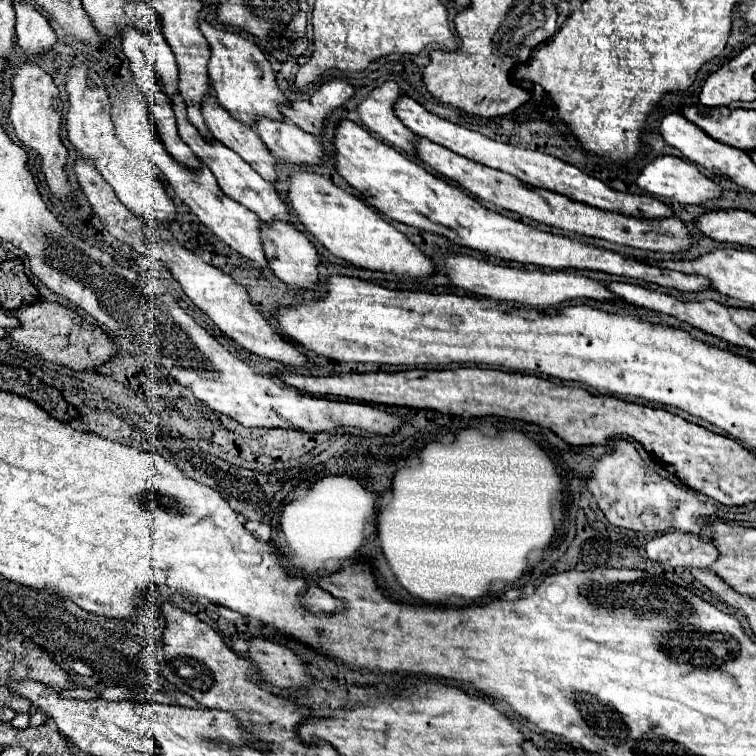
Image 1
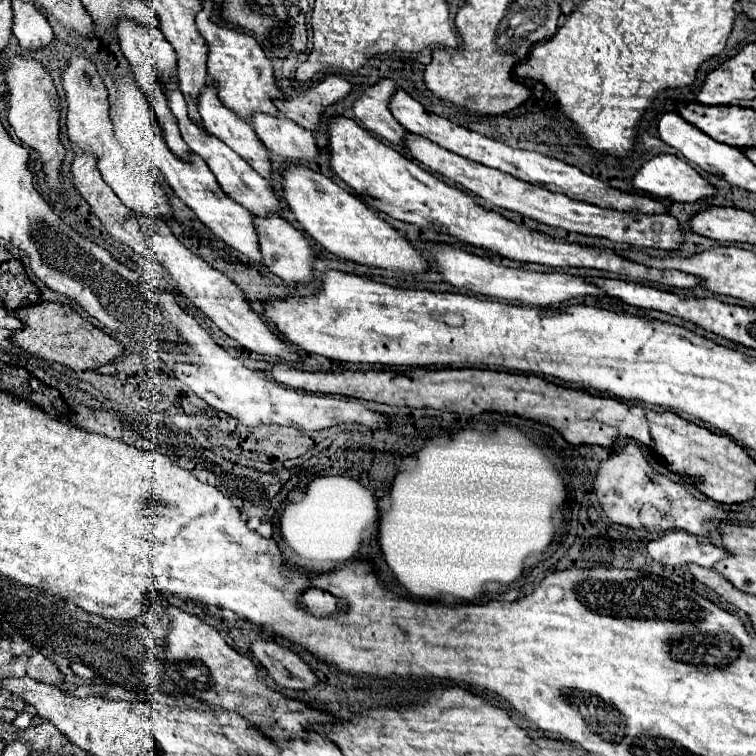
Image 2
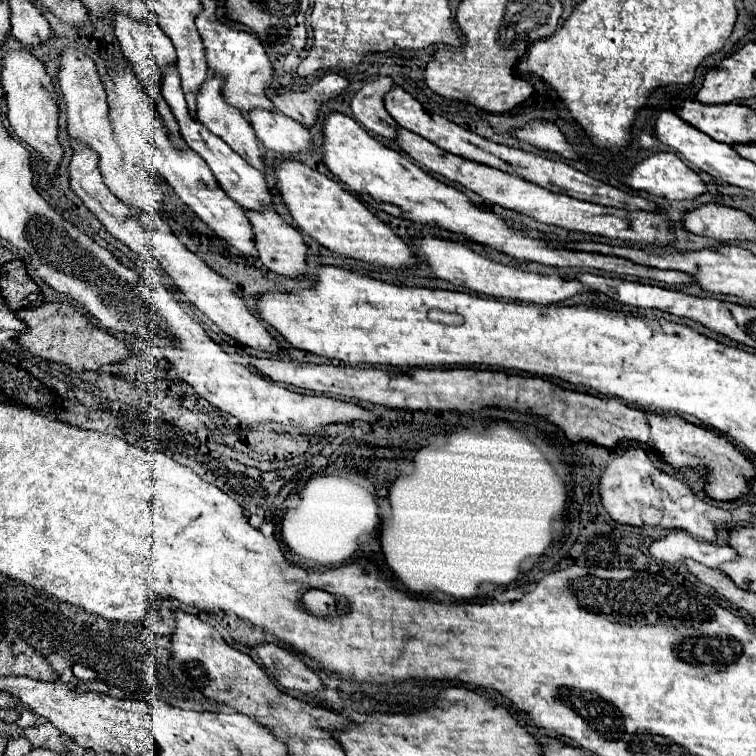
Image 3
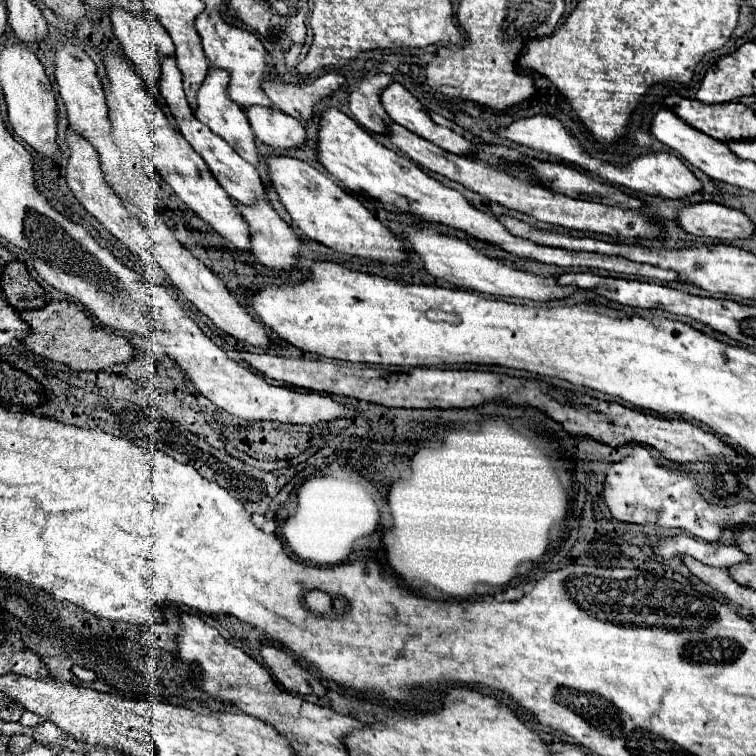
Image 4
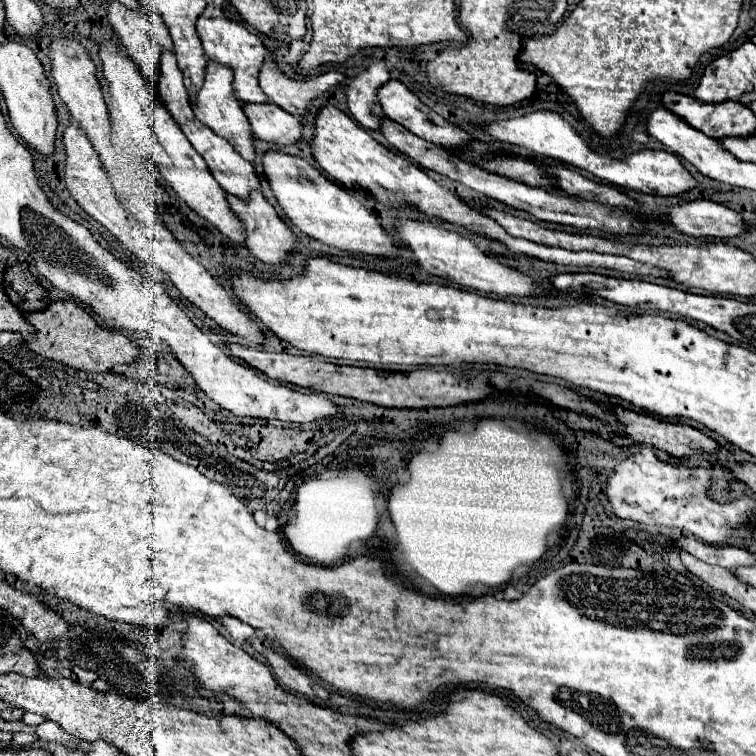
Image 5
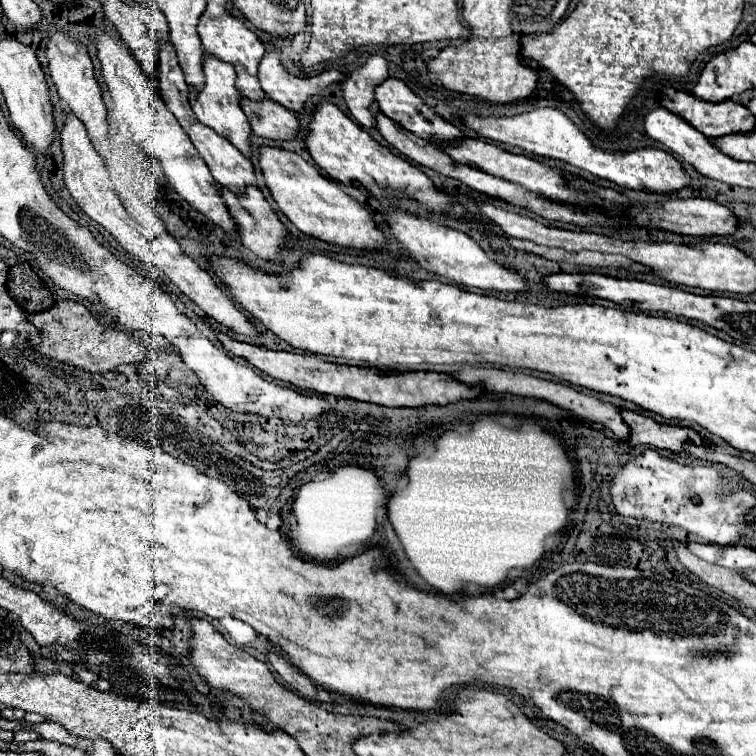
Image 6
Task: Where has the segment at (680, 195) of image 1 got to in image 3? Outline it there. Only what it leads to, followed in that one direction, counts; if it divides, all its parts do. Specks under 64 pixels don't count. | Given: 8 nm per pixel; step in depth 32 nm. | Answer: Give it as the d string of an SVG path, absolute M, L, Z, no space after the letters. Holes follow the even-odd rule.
M660 152L660 154L646 158L628 176L620 176L620 180L634 190L642 190L652 196L660 196L660 198L668 198L668 200L694 200L700 194L708 192L702 178L690 166L686 166L676 154L670 154L670 152Z

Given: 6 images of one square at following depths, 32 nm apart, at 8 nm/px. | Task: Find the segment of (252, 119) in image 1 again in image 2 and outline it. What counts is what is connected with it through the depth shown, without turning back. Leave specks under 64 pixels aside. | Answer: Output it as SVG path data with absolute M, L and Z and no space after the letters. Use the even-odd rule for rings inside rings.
M202 2L202 4L204 4L204 8L196 16L196 24L210 50L208 74L210 74L212 82L216 82L214 86L218 88L220 102L224 102L226 108L236 112L236 116L240 116L242 120L250 120L256 112L278 116L274 100L282 100L284 94L276 86L272 64L266 58L264 50L258 46L258 42L250 34L242 34L236 30L226 30L226 28L216 26L210 20L212 4L210 2Z

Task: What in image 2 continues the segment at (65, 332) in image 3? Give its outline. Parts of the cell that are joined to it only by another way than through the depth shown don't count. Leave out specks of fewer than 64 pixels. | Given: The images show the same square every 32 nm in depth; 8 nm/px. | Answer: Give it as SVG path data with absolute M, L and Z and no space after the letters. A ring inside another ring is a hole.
M40 302L28 308L14 310L14 316L22 320L24 328L12 332L10 340L14 346L36 354L44 360L64 364L72 370L98 370L100 366L116 360L122 354L122 346L108 336L104 330L92 326L88 320L84 320L76 310L72 310L68 304L56 304L56 302Z

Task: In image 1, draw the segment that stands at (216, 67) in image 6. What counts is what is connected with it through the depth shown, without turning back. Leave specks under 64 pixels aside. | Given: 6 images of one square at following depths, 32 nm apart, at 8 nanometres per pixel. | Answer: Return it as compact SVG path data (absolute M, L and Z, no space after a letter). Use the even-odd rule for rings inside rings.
M212 94L206 96L202 114L204 114L204 120L206 120L210 132L214 134L214 138L218 142L228 146L236 154L240 154L242 160L246 160L264 180L268 180L268 182L278 180L278 172L276 172L278 162L272 156L272 152L268 150L268 146L262 144L260 136L252 128L246 128L244 124L234 120L216 102L216 98Z

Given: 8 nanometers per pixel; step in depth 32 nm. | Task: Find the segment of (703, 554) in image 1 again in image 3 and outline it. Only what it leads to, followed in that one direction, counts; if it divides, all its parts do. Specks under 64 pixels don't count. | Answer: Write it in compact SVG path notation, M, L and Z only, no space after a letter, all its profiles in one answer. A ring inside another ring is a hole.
M670 532L662 540L652 542L648 550L658 562L678 564L684 560L696 560L710 568L718 568L718 564L736 558L736 552L732 548L698 540L686 532Z

